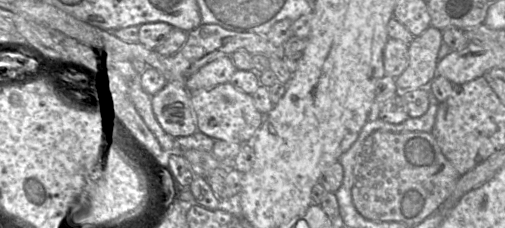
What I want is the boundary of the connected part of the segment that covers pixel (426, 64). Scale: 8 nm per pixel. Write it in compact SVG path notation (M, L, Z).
M429 27L408 45L409 63L405 71L395 78L398 92L427 88L437 76L438 52L443 44L442 32Z

